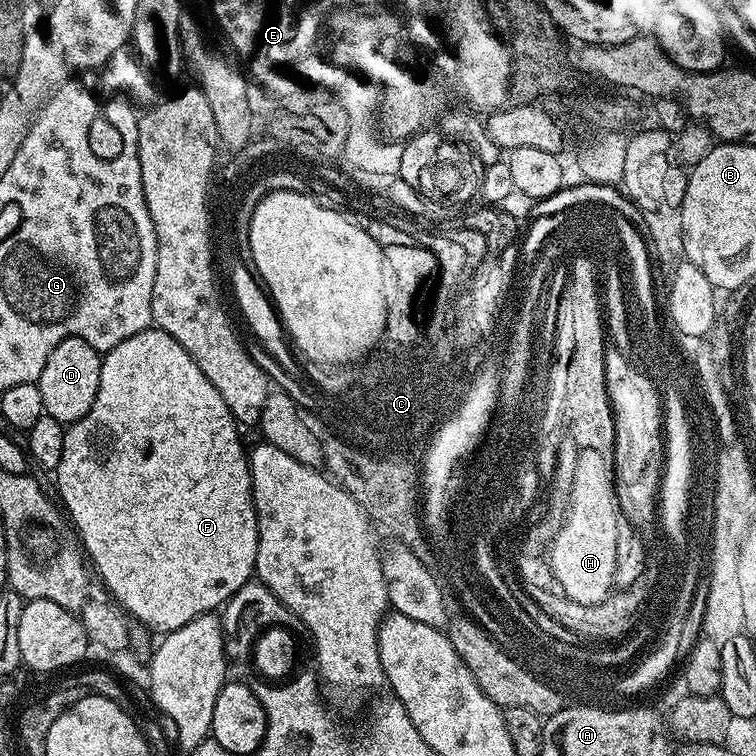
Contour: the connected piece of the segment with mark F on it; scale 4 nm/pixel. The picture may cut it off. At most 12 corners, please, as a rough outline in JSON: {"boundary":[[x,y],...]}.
{"boundary":[[150,326],[103,353],[59,503],[167,634],[256,571],[238,422]]}

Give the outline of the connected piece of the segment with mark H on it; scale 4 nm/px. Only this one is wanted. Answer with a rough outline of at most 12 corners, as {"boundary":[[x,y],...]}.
{"boundary":[[576,452],[565,524],[546,549],[575,604],[614,588],[614,469]]}

